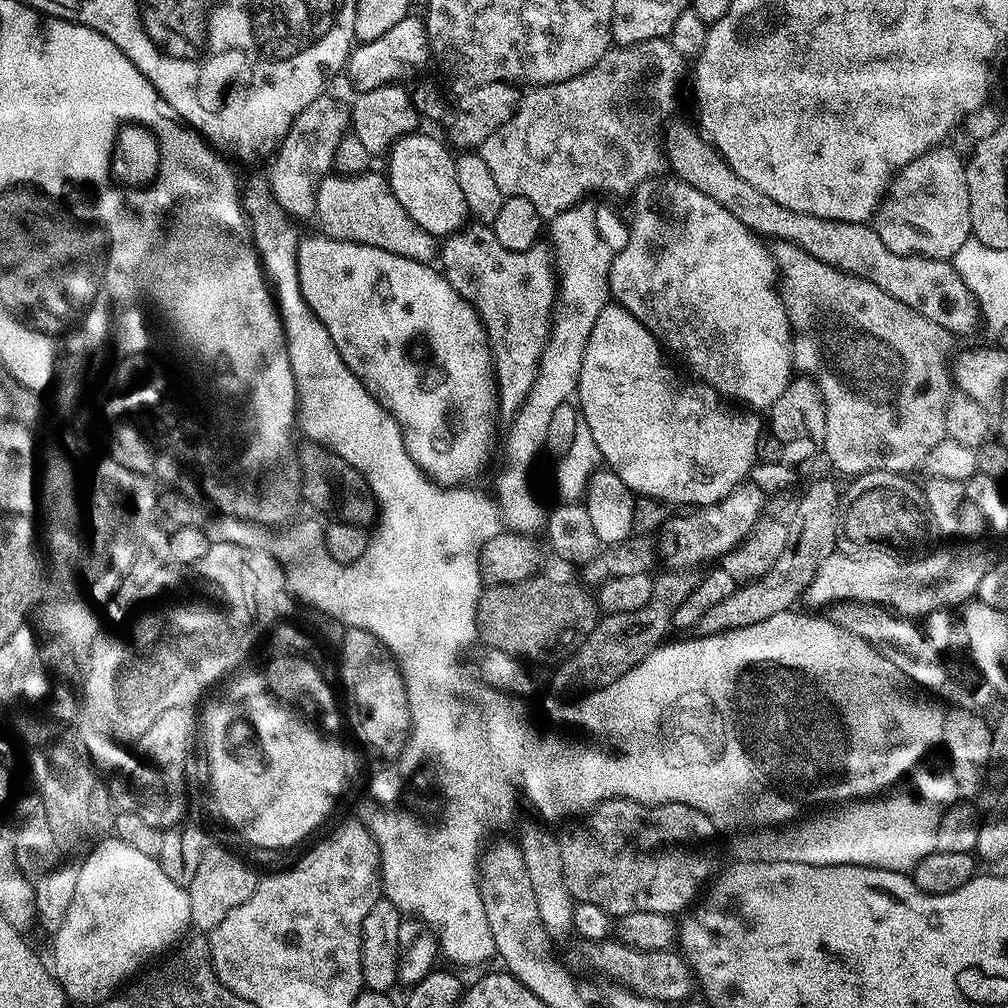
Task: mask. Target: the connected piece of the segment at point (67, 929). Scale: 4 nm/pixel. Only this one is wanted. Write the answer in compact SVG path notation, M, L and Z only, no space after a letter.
M115 838L101 839L91 848L92 853L80 864L80 872L75 873L74 898L61 928L54 934L56 945L52 948L52 956L56 959L54 975L65 997L69 1001L96 1006L113 995L131 972L139 973L148 956L167 953L181 939L179 936L189 931L192 919L187 887L170 882L157 857L141 854Z

